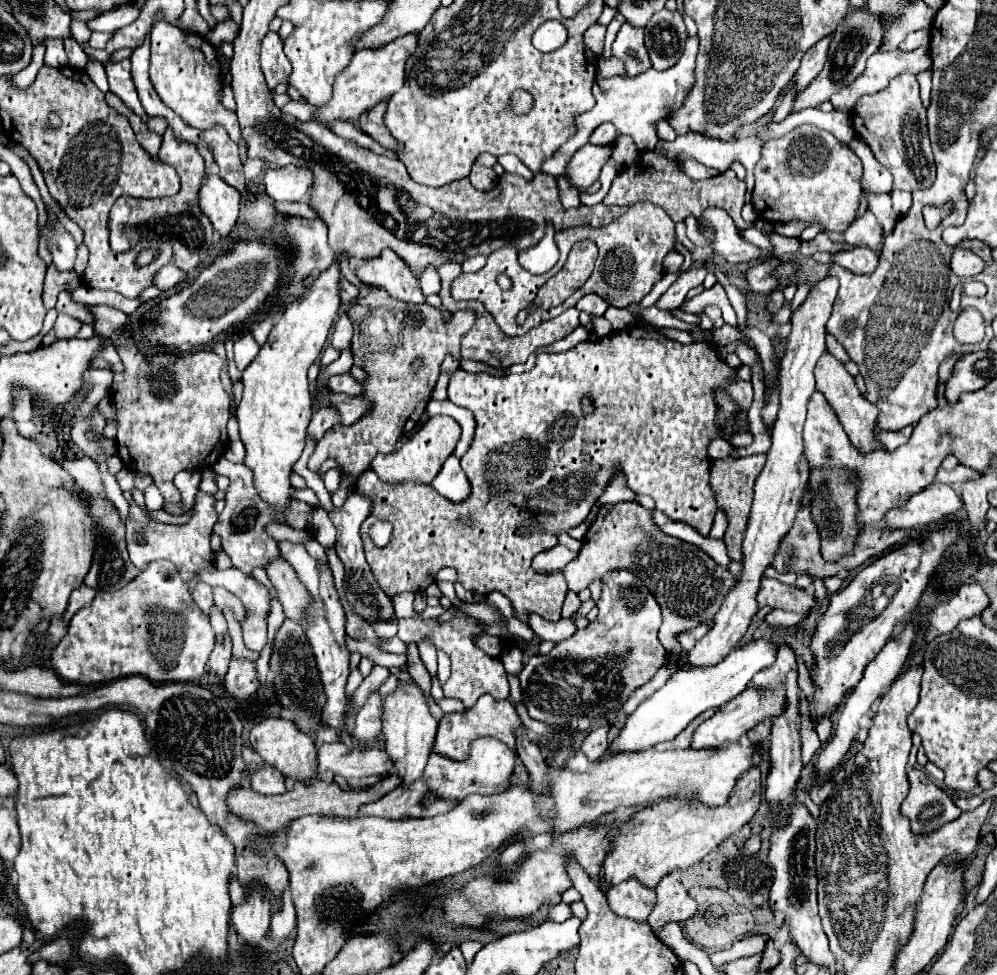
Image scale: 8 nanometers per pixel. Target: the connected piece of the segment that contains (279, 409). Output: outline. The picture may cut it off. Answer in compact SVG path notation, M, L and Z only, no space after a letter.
M342 253L336 261L320 273L320 277L304 291L302 297L292 301L272 327L268 341L260 347L256 359L242 373L244 395L238 403L240 439L246 445L244 463L254 471L254 485L260 497L278 511L284 521L284 509L290 501L290 473L304 449L306 427L312 419L312 395L308 389L306 371L320 357L328 343L330 329L340 309L340 261L348 255Z

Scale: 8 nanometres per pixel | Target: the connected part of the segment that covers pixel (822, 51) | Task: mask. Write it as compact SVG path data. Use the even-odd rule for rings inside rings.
M824 37L824 39L820 39L812 49L806 51L806 55L804 55L804 59L802 59L802 65L800 65L800 69L796 71L796 75L794 75L794 81L796 81L796 85L798 85L796 91L802 91L802 89L808 85L808 81L812 81L812 79L820 73L820 69L824 67L824 61L828 59L830 39L832 39L832 37Z

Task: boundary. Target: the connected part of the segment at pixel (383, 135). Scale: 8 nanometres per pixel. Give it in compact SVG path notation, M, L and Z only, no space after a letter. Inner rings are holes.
M387 100L380 101L374 109L370 109L368 113L364 113L360 117L360 123L362 123L362 129L366 133L370 133L380 145L384 145L384 149L390 149L396 157L400 157L402 145L400 145L400 141L396 141L392 137L392 133L388 133L386 125L384 125L384 113L386 113L387 104Z

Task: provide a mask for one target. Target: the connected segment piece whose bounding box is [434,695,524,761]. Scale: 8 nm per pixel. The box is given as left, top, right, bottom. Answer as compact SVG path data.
M482 695L472 709L468 709L464 715L444 715L444 719L438 725L438 735L434 743L436 753L444 753L446 757L452 759L462 759L468 757L470 743L480 737L494 737L502 743L506 743L514 753L516 753L516 731L522 729L522 719L516 713L516 707L510 701L496 701L490 695Z

